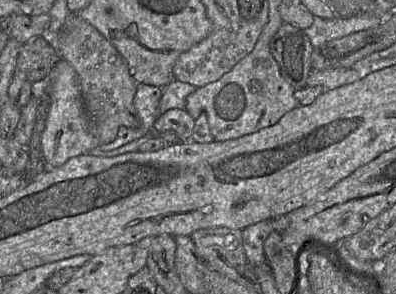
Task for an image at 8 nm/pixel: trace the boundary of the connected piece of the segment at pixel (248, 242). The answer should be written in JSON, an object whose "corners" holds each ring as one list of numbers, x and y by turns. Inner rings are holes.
{"corners":[[288,214,260,221,242,230,245,257,252,268,267,264,264,242,273,231,282,233,289,227]]}

